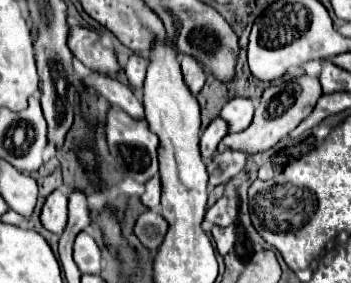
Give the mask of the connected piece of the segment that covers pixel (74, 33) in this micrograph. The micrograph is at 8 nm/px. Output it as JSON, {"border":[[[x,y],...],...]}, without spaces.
{"border":[[[71,26],[67,36],[67,46],[73,52],[73,56],[81,60],[89,70],[117,76],[119,72],[117,56],[113,50],[107,50],[101,46],[97,32],[81,26]]]}

